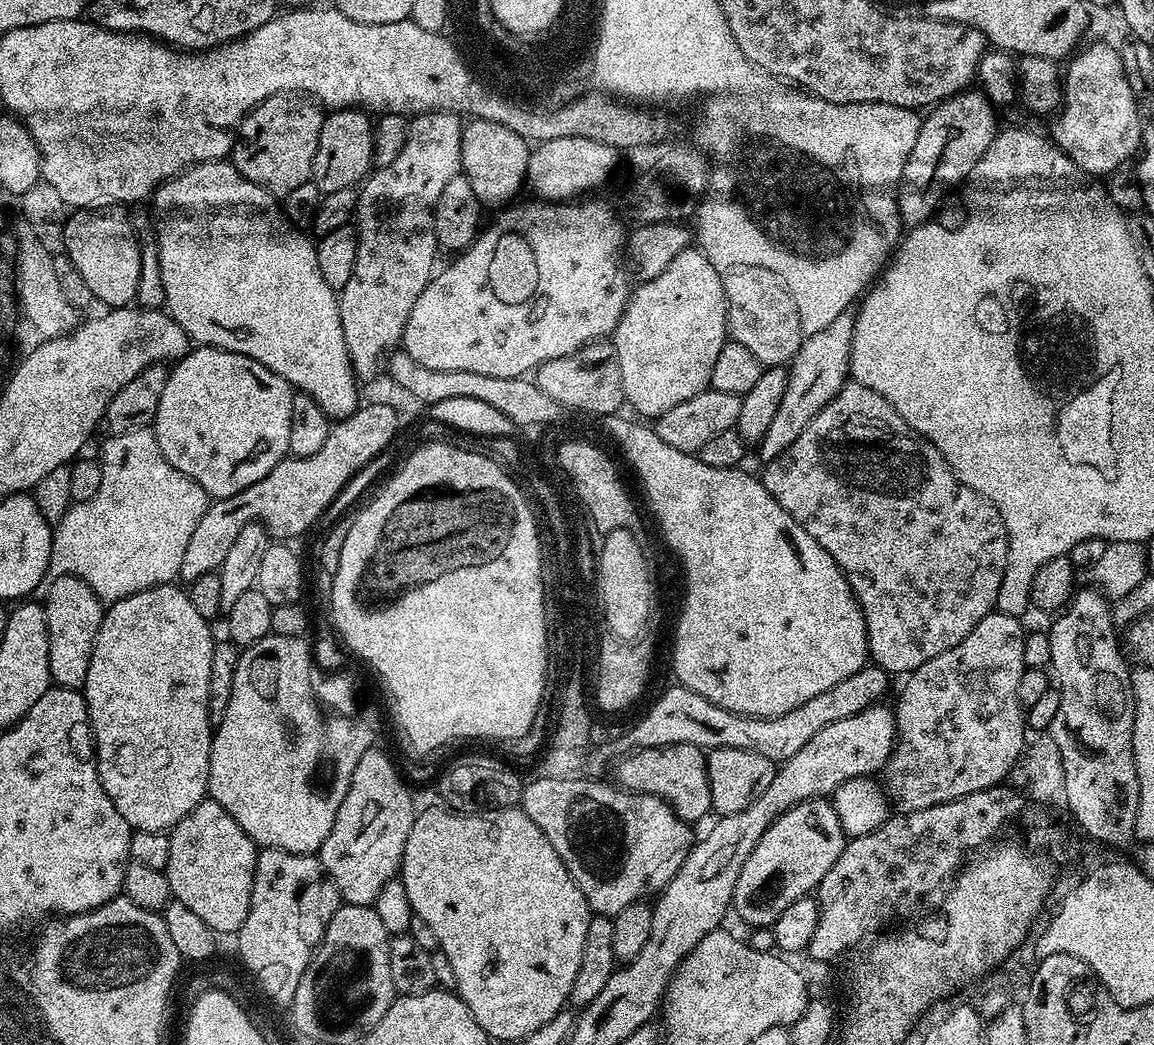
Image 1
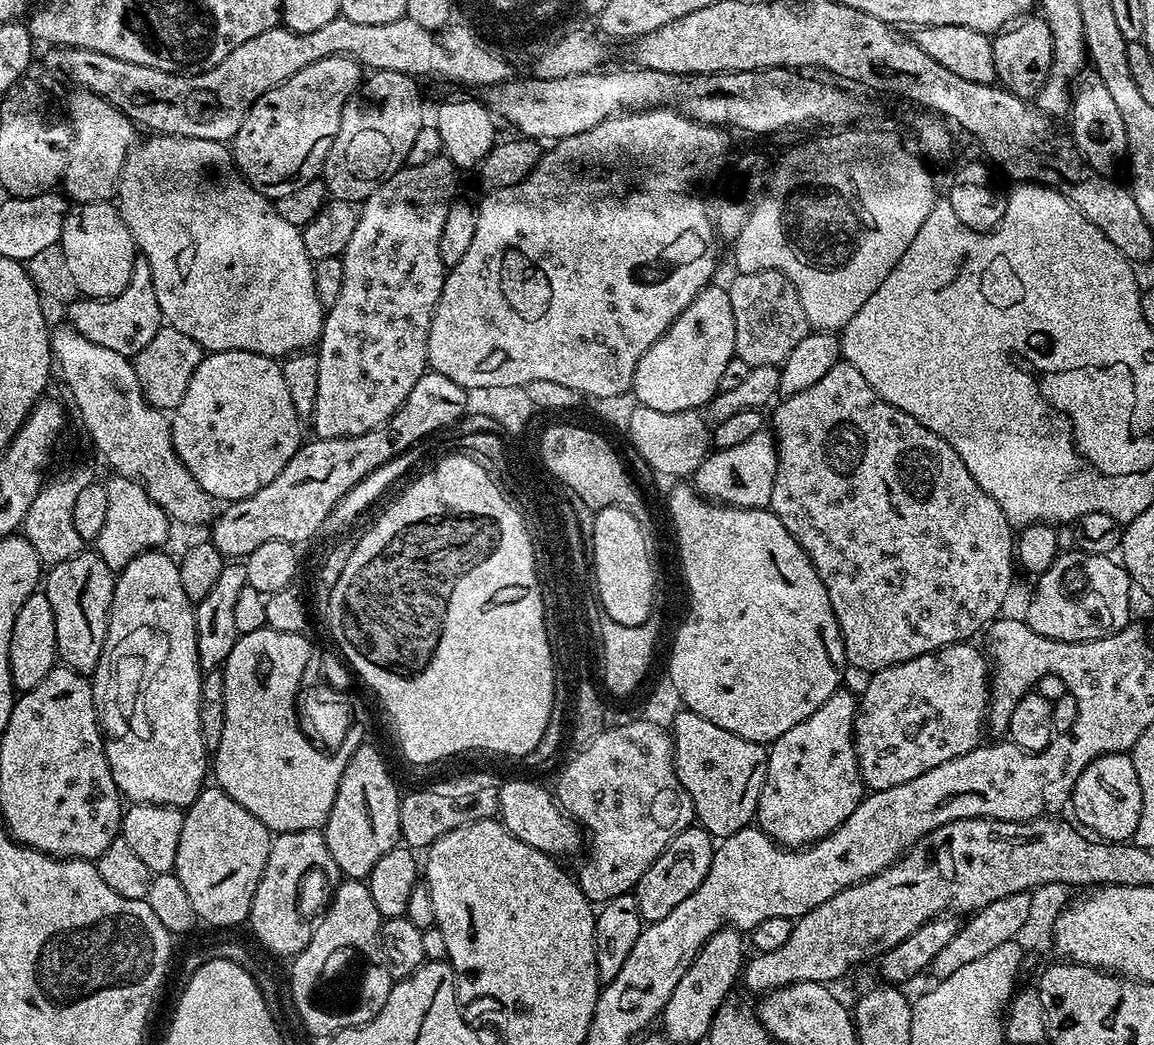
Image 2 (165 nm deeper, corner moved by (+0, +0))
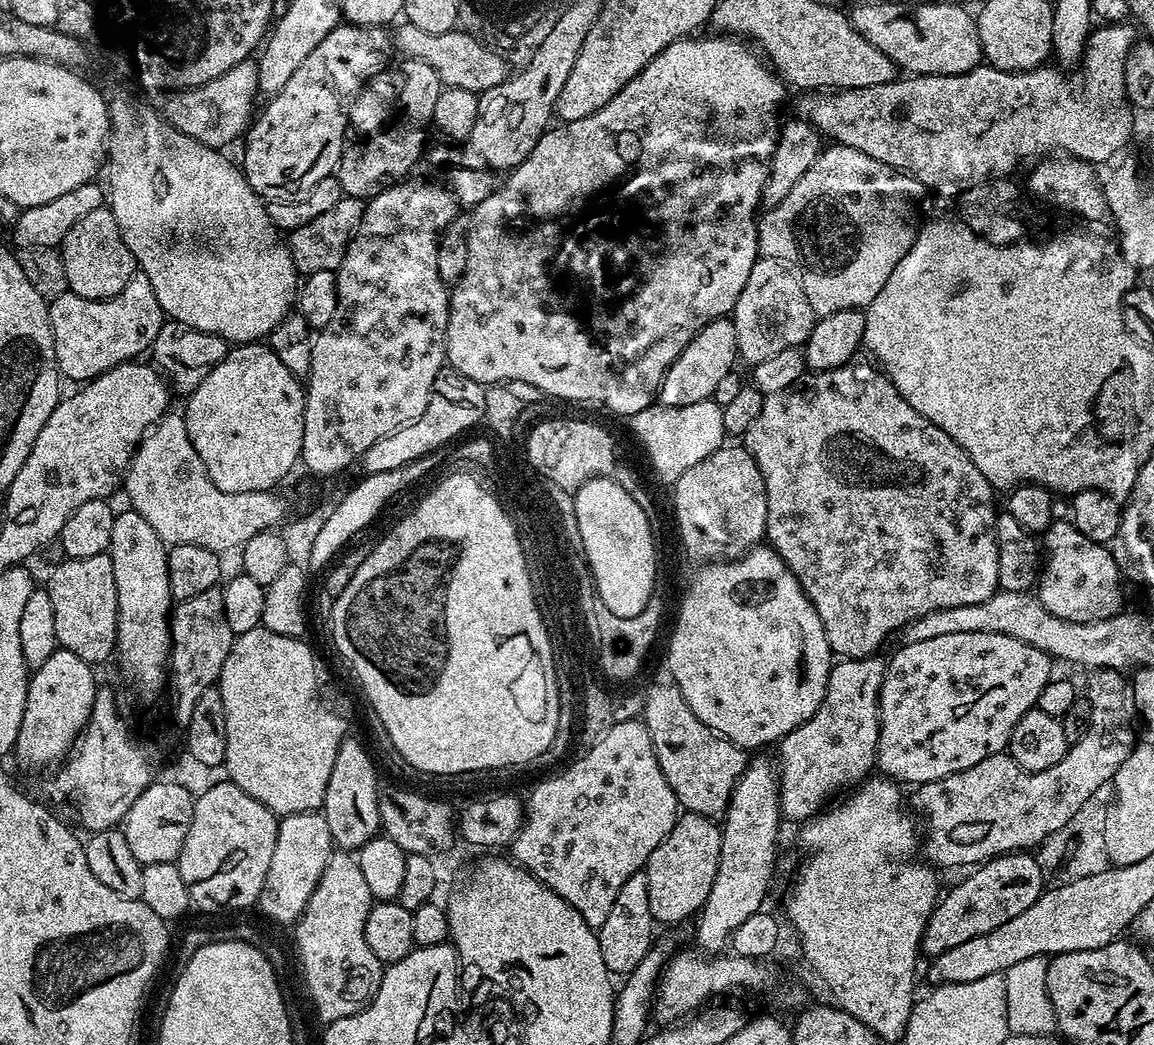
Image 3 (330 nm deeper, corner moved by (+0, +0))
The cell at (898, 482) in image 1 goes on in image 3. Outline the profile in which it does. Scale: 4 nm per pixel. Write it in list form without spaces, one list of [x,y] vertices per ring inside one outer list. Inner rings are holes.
[[[849,362],[838,366],[834,370],[826,370],[825,372],[809,371],[801,380],[794,382],[794,386],[790,386],[786,390],[778,390],[778,394],[765,396],[758,418],[754,418],[754,423],[750,426],[750,430],[746,430],[742,437],[742,446],[754,458],[754,462],[760,464],[762,478],[766,482],[767,543],[784,559],[786,566],[790,566],[790,570],[798,578],[798,582],[804,588],[804,592],[810,598],[810,602],[818,610],[818,618],[822,618],[822,626],[826,630],[826,638],[828,639],[828,644],[832,647],[833,653],[837,657],[849,660],[877,655],[881,651],[880,647],[891,636],[893,639],[900,629],[905,628],[910,622],[922,618],[922,614],[930,614],[939,608],[986,602],[986,598],[990,598],[1000,588],[1000,542],[996,538],[998,511],[996,512],[996,504],[992,501],[994,489],[991,482],[982,474],[982,470],[978,470],[978,466],[974,466],[974,462],[970,462],[970,454],[966,454],[966,450],[962,450],[962,446],[958,446],[958,442],[954,442],[954,438],[950,438],[950,434],[946,434],[946,430],[934,426],[934,422],[930,422],[926,418],[922,418],[922,414],[918,414],[918,410],[914,410],[914,406],[910,406],[910,402],[906,402],[906,398],[902,398],[902,394],[898,394],[896,387],[889,382],[888,377],[884,375],[883,371],[875,363],[856,363]]]

